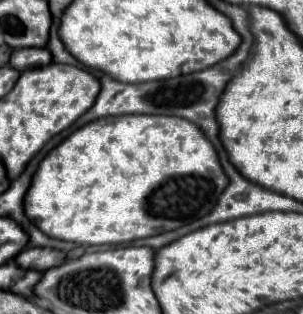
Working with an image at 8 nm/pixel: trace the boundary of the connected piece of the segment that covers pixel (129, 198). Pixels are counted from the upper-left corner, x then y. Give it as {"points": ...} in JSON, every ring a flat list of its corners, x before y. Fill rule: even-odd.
{"points":[[123,115,123,117,107,117,107,119,97,119,93,123,87,123,85,127,77,129,75,133,71,133,61,145,57,145,39,165,33,183,29,187,29,193,25,195,25,213,31,221,35,221,39,225,39,229,43,233,47,233,49,237,55,239,63,239,63,241,73,241,73,243,81,243,81,245,119,245,119,243,129,243,135,239,143,239,143,237,153,237,153,235,161,235,173,229,183,227,185,223,191,223,195,219,201,219,203,215,207,215,219,195,223,193,223,189,227,187,229,177,225,175,217,151,215,147,209,143,209,139,205,137,205,133,201,129,197,129,197,125,193,125,191,121,183,119,183,117,169,117,169,115]]}

